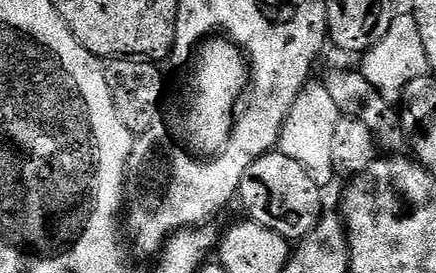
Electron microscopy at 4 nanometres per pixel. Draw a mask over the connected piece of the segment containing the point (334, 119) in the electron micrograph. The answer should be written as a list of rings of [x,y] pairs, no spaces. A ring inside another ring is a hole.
[[[312,79],[297,95],[293,111],[289,111],[279,136],[278,152],[289,155],[289,159],[301,163],[301,167],[309,171],[309,179],[313,179],[313,183],[320,187],[327,187],[327,184],[337,177],[333,167],[333,134],[340,116],[337,103],[333,103],[326,84],[322,80]]]

